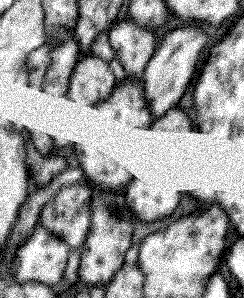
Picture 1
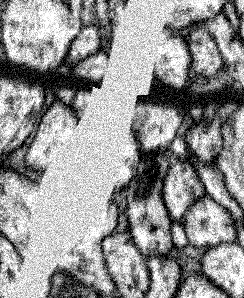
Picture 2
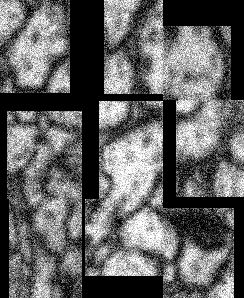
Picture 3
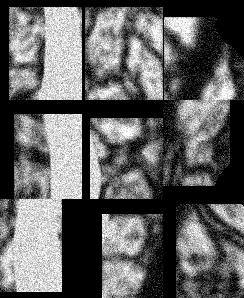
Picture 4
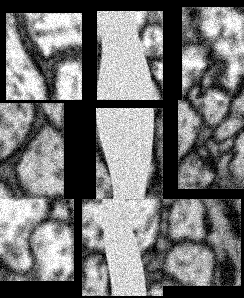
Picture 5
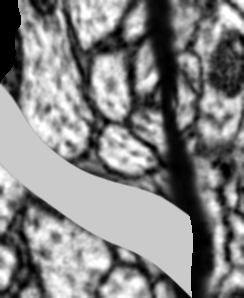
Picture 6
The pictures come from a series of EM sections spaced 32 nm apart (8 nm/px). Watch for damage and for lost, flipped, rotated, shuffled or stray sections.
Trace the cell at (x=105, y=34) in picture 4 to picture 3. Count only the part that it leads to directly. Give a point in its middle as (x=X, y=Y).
(x=195, y=137)

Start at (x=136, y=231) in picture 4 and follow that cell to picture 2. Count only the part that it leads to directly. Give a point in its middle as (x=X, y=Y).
(x=208, y=224)

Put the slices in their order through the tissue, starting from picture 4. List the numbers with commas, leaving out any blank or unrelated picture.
4, 6, 5, 1, 2, 3

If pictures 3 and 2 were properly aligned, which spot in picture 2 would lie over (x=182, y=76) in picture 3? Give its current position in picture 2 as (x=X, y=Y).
(x=44, y=45)

